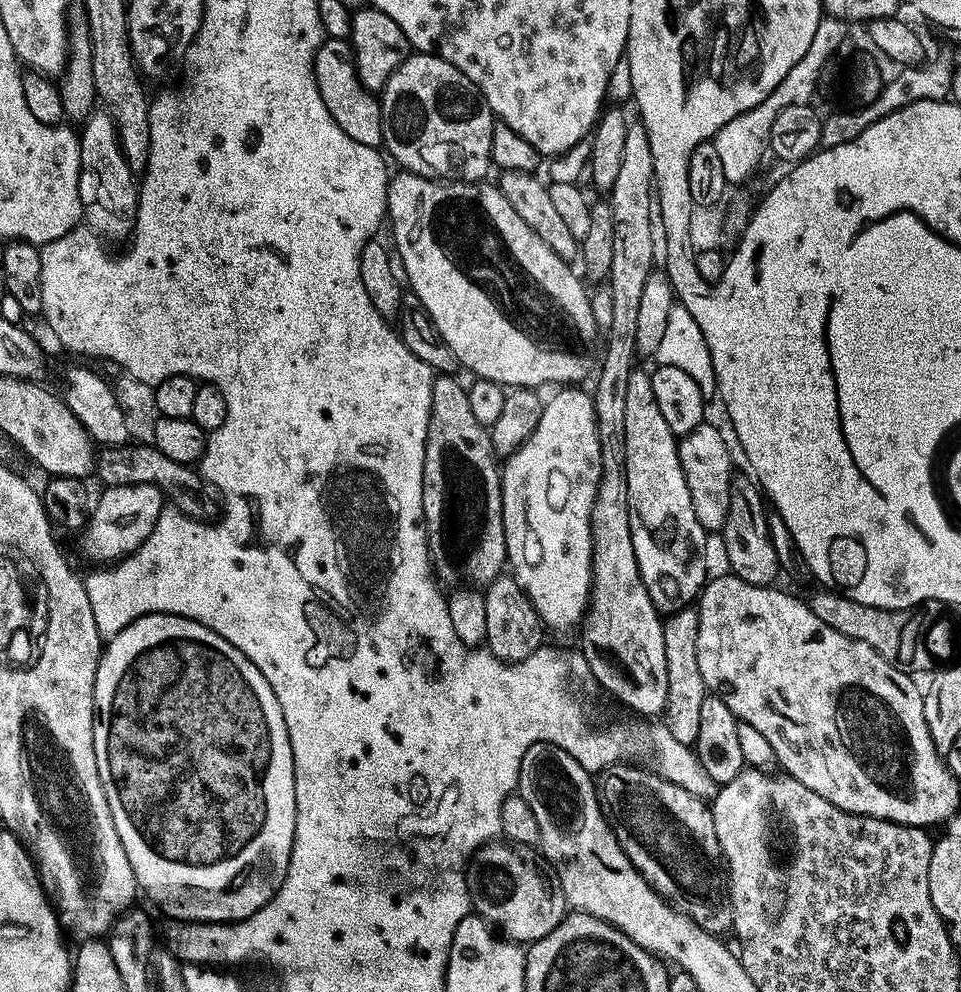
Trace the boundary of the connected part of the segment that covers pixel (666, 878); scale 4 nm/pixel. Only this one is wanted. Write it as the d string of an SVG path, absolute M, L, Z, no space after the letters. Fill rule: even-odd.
M614 763L599 773L598 799L608 825L618 838L626 858L630 858L630 862L642 874L644 881L677 912L684 913L706 932L727 933L732 926L728 873L725 869L723 850L718 846L711 807L701 797L690 794L682 786L661 776L659 772L647 772L644 768L635 768L632 764L624 763Z

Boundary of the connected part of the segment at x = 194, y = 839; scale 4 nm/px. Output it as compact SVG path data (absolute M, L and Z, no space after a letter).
M150 612L147 616L138 618L130 626L126 626L117 636L111 637L103 645L92 697L96 703L94 758L98 758L98 774L102 778L102 786L106 790L106 802L110 802L110 814L114 818L114 827L118 830L118 838L122 838L122 846L126 846L126 858L130 858L130 866L136 875L139 891L143 895L145 892L166 915L173 916L176 920L184 920L183 922L235 922L245 920L250 914L262 910L262 906L266 906L266 902L270 902L270 898L274 898L274 894L282 886L282 882L286 878L286 870L290 866L290 854L296 833L296 795L294 794L294 754L286 730L286 718L282 718L282 706L278 706L278 698L274 694L274 690L270 690L270 682L266 682L266 678L258 670L258 666L254 666L254 662L250 662L250 658L246 658L246 654L242 654L242 650L230 646L230 642L226 642L226 638L222 638L216 632L211 632L209 628L198 622L187 620L184 616L171 616L169 612Z

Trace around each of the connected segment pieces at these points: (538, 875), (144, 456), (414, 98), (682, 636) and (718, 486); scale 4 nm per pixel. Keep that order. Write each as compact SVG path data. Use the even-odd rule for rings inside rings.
M489 842L476 851L467 869L470 881L472 908L489 925L512 924L511 939L531 942L546 938L566 915L566 901L560 879L547 860L538 859L531 848L522 848L511 842ZM536 856L537 860L536 861Z
M146 444L108 446L101 449L96 457L95 475L99 477L105 487L117 488L122 485L150 483L155 485L161 492L174 495L173 503L180 511L188 515L195 515L200 508L199 498L192 492L181 490L182 486L196 486L202 480L197 471L182 463L174 462L167 458L155 446Z
M427 52L405 55L404 61L396 67L379 93L380 121L384 127L383 147L388 148L387 155L400 163L401 169L429 178L453 177L464 182L480 182L485 179L488 168L493 167L490 154L490 138L494 113L484 100L484 95L476 84L462 70L455 68L440 56Z
M689 606L673 612L663 621L662 627L666 638L666 706L662 713L662 724L670 730L670 734L674 734L676 741L692 746L698 738L700 711L706 695L702 670L698 670L698 611Z
M711 422L698 425L690 434L679 437L678 447L680 461L682 462L682 474L686 474L686 486L690 486L690 498L694 502L694 514L698 514L698 522L704 528L705 533L719 533L726 522L726 514L730 510L730 490L732 489L732 452L724 441L724 436Z

